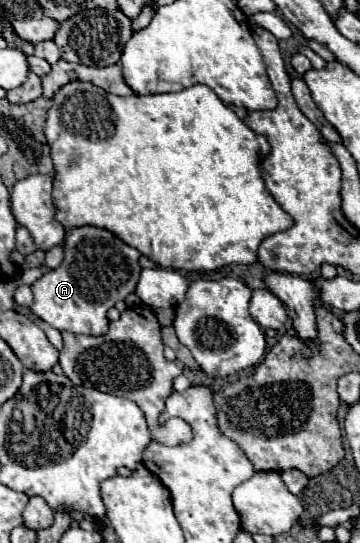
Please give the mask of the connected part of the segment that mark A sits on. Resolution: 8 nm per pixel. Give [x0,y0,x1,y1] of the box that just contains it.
[29,229,141,335]

